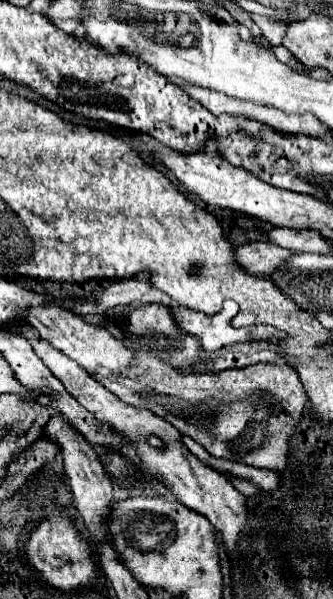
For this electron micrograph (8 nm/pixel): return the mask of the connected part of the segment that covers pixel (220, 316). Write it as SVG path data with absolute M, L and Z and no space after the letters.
M232 300L223 303L222 309L213 316L199 314L189 308L173 308L173 314L183 326L183 330L195 334L201 340L203 350L215 352L227 344L245 344L245 342L261 342L269 338L269 334L253 334L253 330L231 328L229 320L239 311L239 306Z

